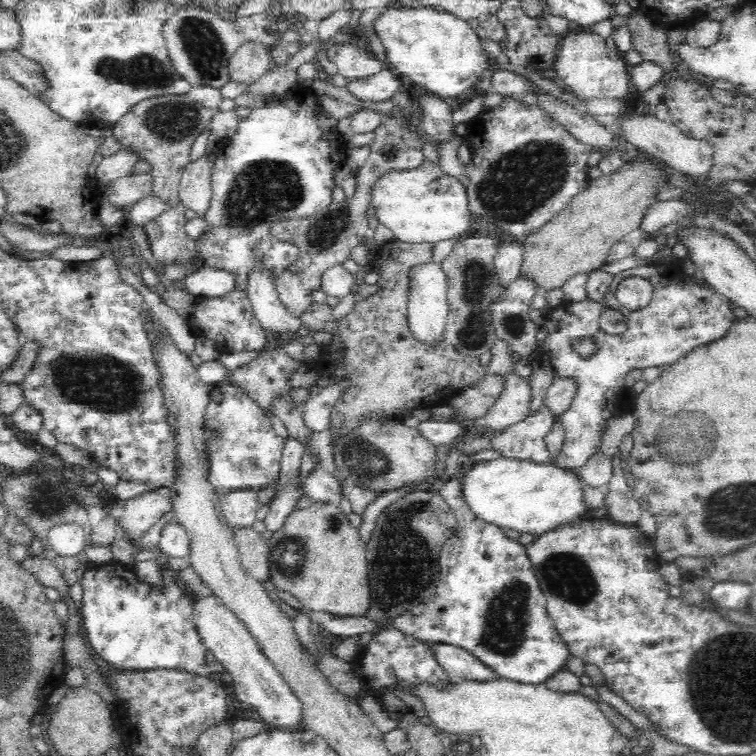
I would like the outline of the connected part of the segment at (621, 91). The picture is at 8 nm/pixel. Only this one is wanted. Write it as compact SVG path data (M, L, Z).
M584 29L572 30L563 36L562 46L555 56L555 72L566 84L566 90L587 100L591 98L622 99L627 94L629 65L614 48L608 48L604 38Z

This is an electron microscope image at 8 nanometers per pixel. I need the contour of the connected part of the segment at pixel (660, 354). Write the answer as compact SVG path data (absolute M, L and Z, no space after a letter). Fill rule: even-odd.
M640 266L624 270L620 274L613 276L613 281L603 294L603 297L598 300L588 299L578 301L578 304L572 302L564 303L562 308L565 311L565 316L561 322L556 322L554 318L558 318L558 312L552 313L552 319L547 319L547 324L544 328L548 331L548 336L544 342L540 342L538 354L550 355L552 367L554 367L555 375L560 377L576 377L578 379L578 390L574 400L570 406L558 416L558 420L564 426L564 443L562 450L554 456L552 465L566 469L577 471L582 468L590 456L594 456L596 452L601 452L602 448L602 435L606 430L606 422L611 420L613 412L618 410L618 392L625 393L626 387L624 386L624 376L630 370L643 370L650 368L650 366L659 366L664 368L667 365L674 364L688 355L688 352L694 351L694 348L706 347L708 344L717 342L726 336L726 332L734 326L734 322L738 319L732 312L732 302L730 299L720 294L710 283L696 282L692 276L684 276L678 274L676 280L676 266ZM628 277L642 277L648 280L653 286L652 300L648 306L639 308L638 310L630 311L625 306L620 304L620 301L615 297L615 288L623 278ZM602 308L612 308L620 310L625 316L627 322L626 330L619 335L613 335L602 331L599 327L599 318ZM583 337L590 337L596 341L596 352L588 358L581 357L575 349L572 348L575 339Z

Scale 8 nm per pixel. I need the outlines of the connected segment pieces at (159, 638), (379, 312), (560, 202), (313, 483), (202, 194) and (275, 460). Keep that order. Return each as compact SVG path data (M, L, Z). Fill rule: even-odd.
M112 560L110 563L90 567L83 574L80 584L83 588L80 615L86 628L90 648L116 669L122 671L181 670L208 678L210 672L220 669L222 674L226 674L224 664L218 664L213 668L212 664L206 662L204 654L207 648L203 645L195 626L186 621L176 603L166 599L162 586L140 581L131 565Z
M394 239L392 244L388 244L388 248L390 248L390 258L386 260L386 248L382 248L382 256L380 256L382 278L380 274L377 283L379 290L370 297L356 302L352 311L342 321L337 322L337 326L332 332L330 350L334 352L334 348L343 346L346 354L346 364L342 368L336 364L335 370L328 368L328 372L324 372L320 378L322 386L336 384L340 385L342 391L341 397L336 401L332 414L330 414L329 428L333 440L338 440L338 436L353 429L357 425L360 415L378 412L384 417L384 423L399 421L406 410L444 405L446 400L450 401L460 391L473 387L485 375L485 368L480 364L479 358L462 356L445 341L434 349L428 349L414 341L414 337L407 327L408 282L411 280L411 272L417 265L432 262L434 245L398 242L397 239Z
M503 98L503 101L496 108L483 111L473 121L467 123L467 133L463 136L463 139L466 140L466 146L472 152L470 164L465 166L465 173L468 177L467 198L469 208L474 215L482 217L484 221L489 223L494 232L508 232L508 234L512 234L519 241L524 240L531 233L538 231L550 220L553 220L561 211L564 211L570 205L570 202L576 196L579 196L581 192L584 192L588 188L590 178L588 178L589 166L587 162L588 156L592 154L594 148L579 141L568 131L568 128L564 127L558 119L552 116L552 113L548 113L546 109L542 109L540 106L528 107L513 98Z
M324 451L321 463L304 479L305 496L312 502L330 503L338 505L344 498L342 482L334 476L337 468L328 451Z
M205 154L186 165L179 184L182 207L193 210L201 218L205 218L211 204L211 168Z
M226 380L212 387L209 397L204 425L210 457L210 483L218 496L233 491L259 493L264 486L277 482L285 439L276 435L272 422L251 398L239 388L229 386Z

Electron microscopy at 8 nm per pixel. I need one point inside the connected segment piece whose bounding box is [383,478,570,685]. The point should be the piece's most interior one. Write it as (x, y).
(488, 600)

